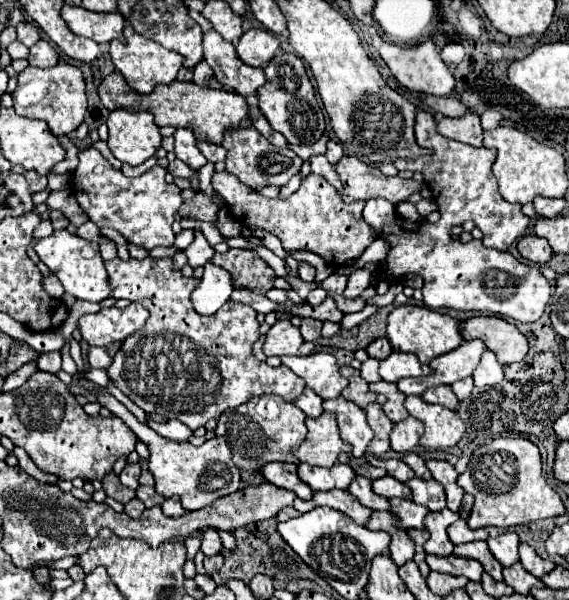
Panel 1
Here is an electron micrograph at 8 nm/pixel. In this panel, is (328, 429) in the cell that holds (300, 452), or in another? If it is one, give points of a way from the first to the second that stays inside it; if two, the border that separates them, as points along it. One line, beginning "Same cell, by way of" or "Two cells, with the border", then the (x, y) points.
Same cell, by way of (314, 441)

